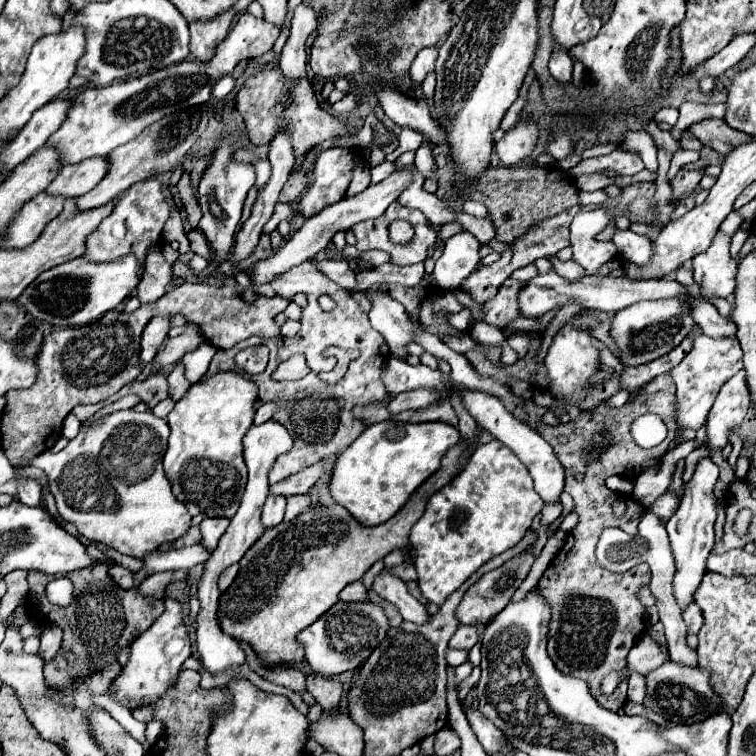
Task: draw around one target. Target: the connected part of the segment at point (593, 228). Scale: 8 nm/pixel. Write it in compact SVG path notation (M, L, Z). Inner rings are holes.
M595 209L595 211L581 211L571 225L571 249L573 261L581 263L587 275L595 275L599 267L617 257L615 243L597 241L595 235L605 229L611 221L613 213L609 209Z

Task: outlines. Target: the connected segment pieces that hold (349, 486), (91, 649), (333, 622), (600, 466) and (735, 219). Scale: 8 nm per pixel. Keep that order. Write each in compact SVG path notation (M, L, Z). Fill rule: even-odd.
M389 419L373 423L337 457L331 495L361 525L381 525L391 519L407 503L411 493L439 469L443 455L459 441L461 435L457 427L445 421L411 425Z
M93 563L85 569L69 573L69 581L73 583L73 601L69 607L57 607L47 601L45 587L53 579L47 573L31 571L29 573L29 605L37 607L39 617L47 617L49 623L55 623L63 629L63 645L61 651L73 651L77 655L77 663L69 665L59 651L57 657L49 663L45 663L45 675L47 683L59 691L65 691L73 679L81 679L85 671L97 671L97 667L105 667L105 663L117 661L117 653L129 645L135 637L145 633L153 621L165 611L163 599L141 595L137 587L133 589L121 589L111 575L107 573L109 567L105 563Z
M339 601L331 609L327 609L315 623L305 627L297 635L297 643L303 647L305 661L309 663L315 675L333 677L359 667L381 643L381 639L385 639L387 629L389 629L387 617L377 605Z
M669 373L657 375L649 383L645 383L639 389L639 401L629 401L623 407L607 407L607 403L599 403L593 409L581 411L581 415L575 421L565 421L559 423L557 427L545 425L537 417L537 403L533 399L525 401L525 415L527 423L535 427L547 443L553 447L557 459L565 467L565 491L573 497L575 501L575 511L579 515L577 527L567 533L565 547L561 549L559 557L551 561L547 571L543 573L539 581L539 591L541 595L549 601L551 605L551 623L549 623L549 657L555 661L559 671L565 675L573 677L583 677L583 681L589 685L593 697L603 703L605 709L609 711L619 711L623 703L627 701L627 671L625 671L625 659L629 653L629 647L637 641L641 631L645 629L643 623L643 611L645 607L637 601L635 593L641 585L650 583L651 572L647 563L640 563L627 571L625 575L613 575L607 569L603 569L595 561L595 547L599 541L599 535L607 527L619 527L625 529L629 535L637 533L639 519L643 515L643 505L637 501L625 501L627 509L623 517L613 515L613 491L607 489L605 479L611 475L633 475L637 477L639 473L655 467L655 463L649 461L659 461L661 455L665 455L669 441L675 439L675 383ZM645 413L655 413L661 415L665 421L669 435L663 443L659 443L653 449L641 449L633 437L629 435L631 421L639 415ZM557 435L567 435L569 443L561 445L557 443ZM583 475L583 481L577 481L575 477ZM617 671L623 675L623 681L619 687L611 693L605 695L601 691L601 677Z
M733 211L723 223L721 223L721 227L719 227L719 231L723 231L723 233L727 233L727 235L733 235L737 229L739 229L739 225L743 223L743 217L737 213L737 211Z

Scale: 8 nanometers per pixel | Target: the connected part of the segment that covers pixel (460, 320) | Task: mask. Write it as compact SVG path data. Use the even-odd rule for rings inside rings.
M468 309L460 311L459 313L451 313L448 316L449 324L460 331L466 331L475 322L472 318L471 312Z

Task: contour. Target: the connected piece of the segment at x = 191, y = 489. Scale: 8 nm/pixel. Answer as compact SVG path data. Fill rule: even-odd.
M219 371L191 385L175 409L167 415L171 427L169 449L163 465L173 485L173 495L185 503L191 515L233 517L247 483L241 439L253 425L257 385L235 371Z

